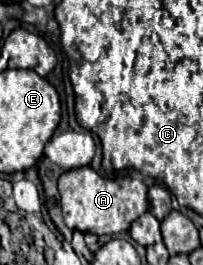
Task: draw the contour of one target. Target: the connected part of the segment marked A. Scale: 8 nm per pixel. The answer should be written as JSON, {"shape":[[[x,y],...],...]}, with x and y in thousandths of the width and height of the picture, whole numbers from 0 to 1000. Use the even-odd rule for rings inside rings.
{"shape":[[[448,626],[369,634],[291,664],[291,732],[320,845],[350,868],[458,883],[626,875],[645,838],[724,792],[724,702],[655,664],[507,672]]]}

